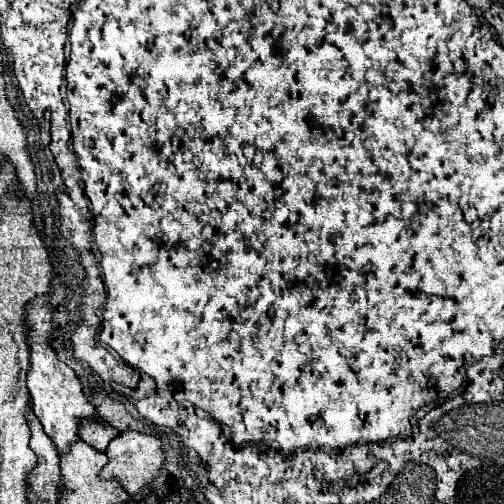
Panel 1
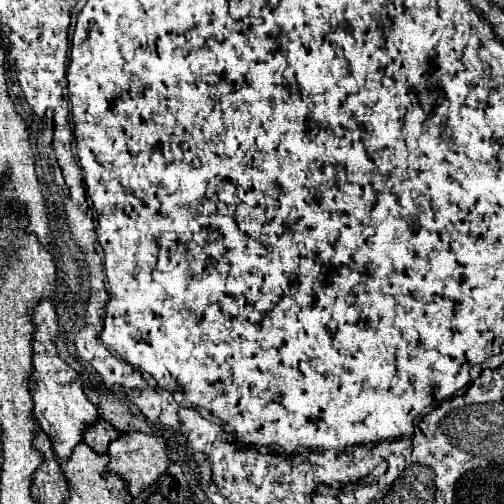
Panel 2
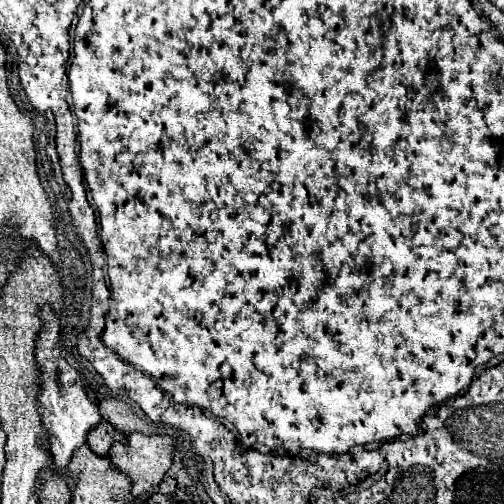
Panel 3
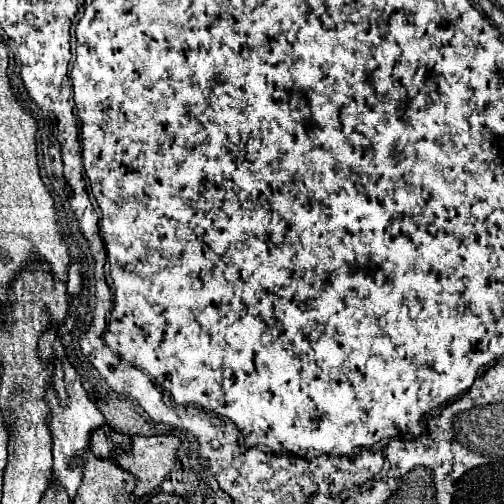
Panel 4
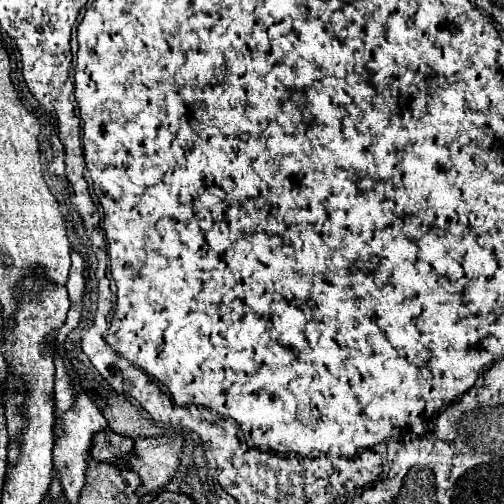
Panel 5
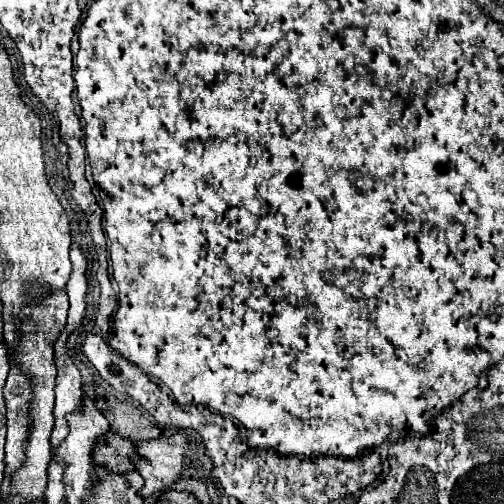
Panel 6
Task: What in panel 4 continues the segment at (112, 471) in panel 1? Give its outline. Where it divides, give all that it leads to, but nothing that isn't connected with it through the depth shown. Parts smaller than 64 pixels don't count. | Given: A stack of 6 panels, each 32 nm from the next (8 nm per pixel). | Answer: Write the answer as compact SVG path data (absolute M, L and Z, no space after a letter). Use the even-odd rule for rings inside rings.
M132 436L130 450L116 448L112 460L136 478L134 496L144 496L160 488L176 464L180 440L176 436Z

